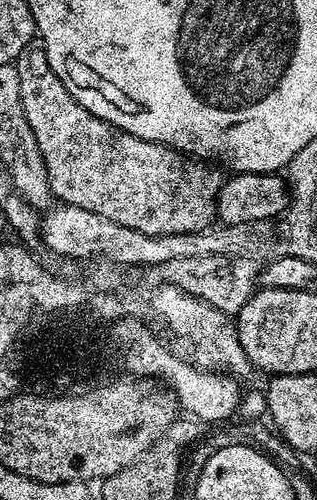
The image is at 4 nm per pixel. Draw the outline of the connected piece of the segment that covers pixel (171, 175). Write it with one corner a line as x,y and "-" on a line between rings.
30,43
18,56
16,67
20,74
20,102
24,106
24,118
28,118
32,134
36,134
48,174
50,195
55,201
90,210
111,222
152,236
205,232
215,223
218,195
224,179
221,167
177,152
166,144
148,142
121,132
116,126
96,118
96,114
84,110
84,106
68,94
64,82
56,78
41,43

